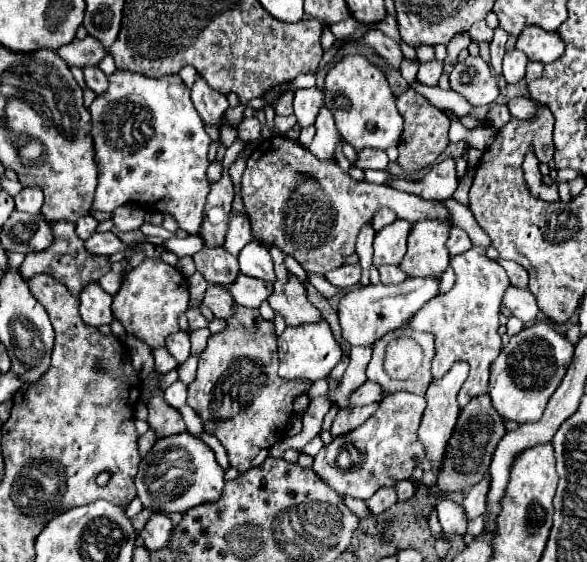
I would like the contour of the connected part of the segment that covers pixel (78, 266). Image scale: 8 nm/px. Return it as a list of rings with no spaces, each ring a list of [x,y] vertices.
[[[50,223],[52,233],[54,233],[54,243],[50,249],[42,251],[42,253],[30,253],[26,255],[26,259],[22,261],[20,273],[24,279],[46,273],[50,277],[54,277],[56,281],[62,281],[62,285],[66,285],[70,289],[70,293],[74,293],[74,297],[80,295],[80,291],[88,285],[88,283],[96,283],[102,275],[106,275],[110,271],[110,259],[102,257],[102,255],[92,255],[84,249],[84,241],[78,239],[76,231],[74,231],[74,223]]]

